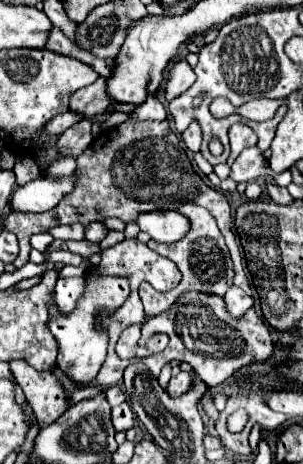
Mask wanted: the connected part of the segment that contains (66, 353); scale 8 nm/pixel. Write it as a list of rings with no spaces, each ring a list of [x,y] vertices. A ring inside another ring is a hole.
[[[85,277],[85,291],[81,299],[77,299],[77,307],[69,315],[61,315],[57,309],[55,295],[51,293],[49,299],[49,331],[59,341],[59,355],[57,355],[57,367],[65,371],[75,383],[91,383],[107,355],[107,335],[105,329],[97,331],[97,313],[117,311],[125,299],[129,297],[129,281],[127,277]]]

